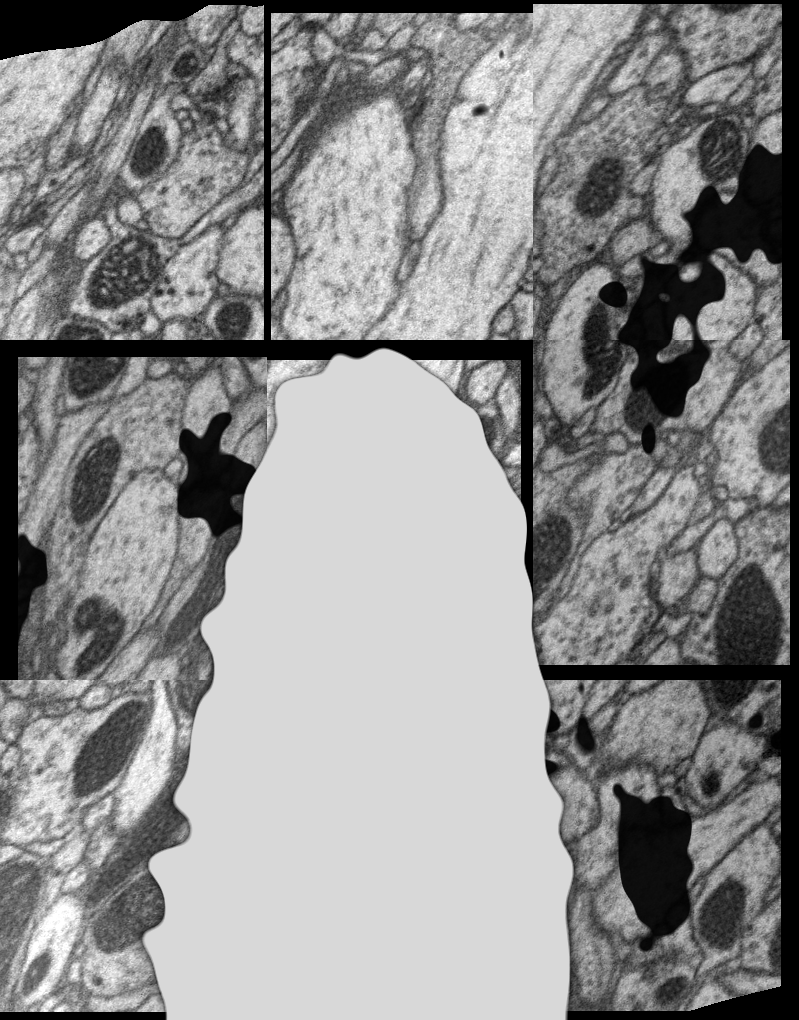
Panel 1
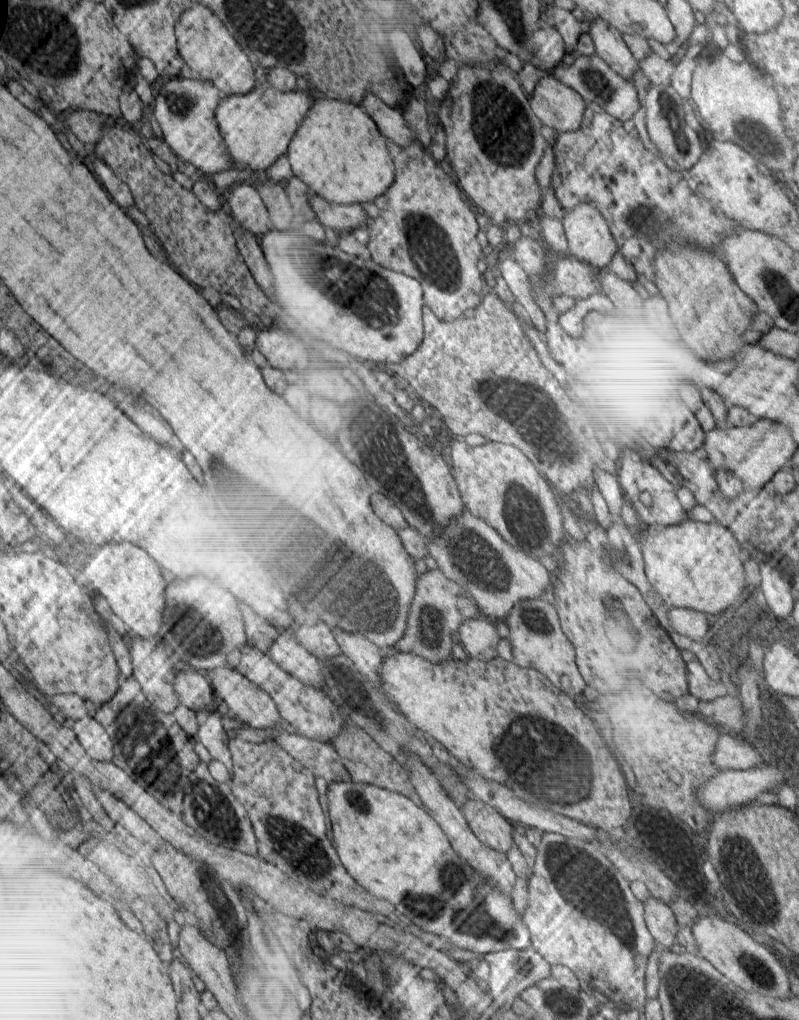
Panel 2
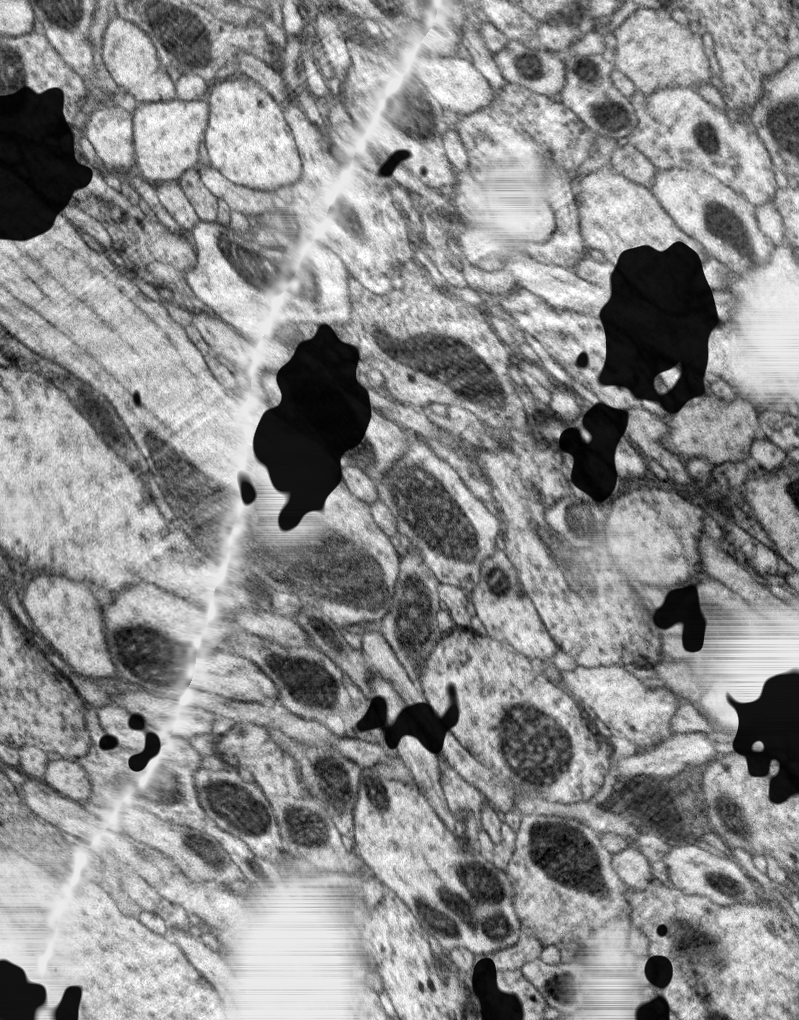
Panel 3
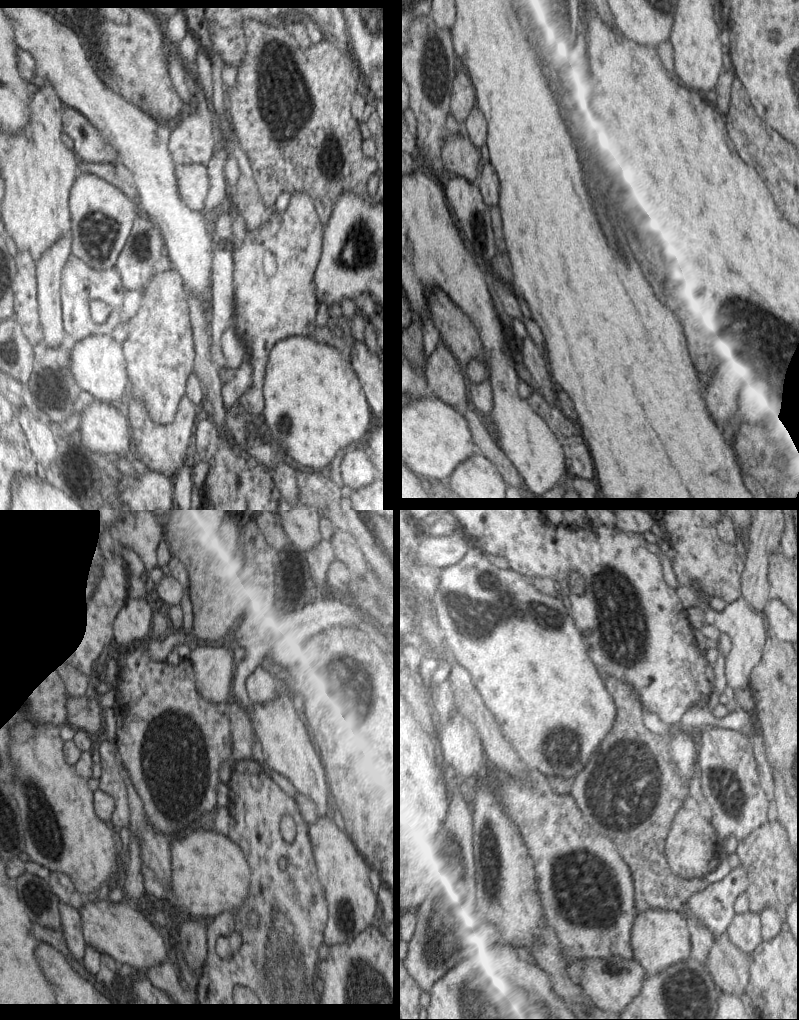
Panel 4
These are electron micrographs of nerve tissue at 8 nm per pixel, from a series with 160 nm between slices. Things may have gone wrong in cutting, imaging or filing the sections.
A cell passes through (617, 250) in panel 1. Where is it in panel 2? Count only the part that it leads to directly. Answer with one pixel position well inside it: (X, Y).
(247, 203)

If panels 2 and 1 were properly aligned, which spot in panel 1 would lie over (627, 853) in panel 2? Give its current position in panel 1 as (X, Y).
(148, 773)

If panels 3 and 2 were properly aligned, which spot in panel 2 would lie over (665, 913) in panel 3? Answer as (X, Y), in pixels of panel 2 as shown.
(667, 963)

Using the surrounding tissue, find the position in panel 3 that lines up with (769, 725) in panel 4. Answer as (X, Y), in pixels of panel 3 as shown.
(241, 889)

